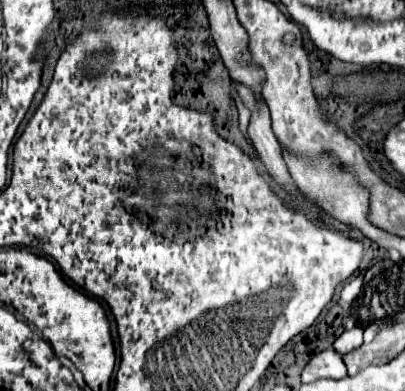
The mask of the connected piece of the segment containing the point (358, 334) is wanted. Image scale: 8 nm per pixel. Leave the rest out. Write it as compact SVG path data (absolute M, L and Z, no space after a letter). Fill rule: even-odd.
M352 328L352 330L342 332L342 334L336 338L334 350L336 350L338 354L346 354L346 352L358 348L360 344L362 344L362 330L360 330L360 328Z

